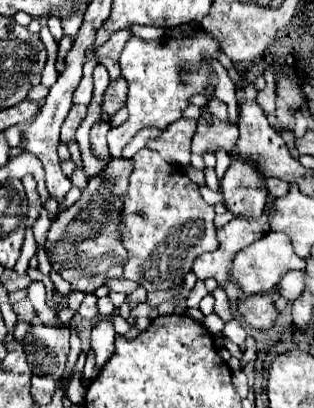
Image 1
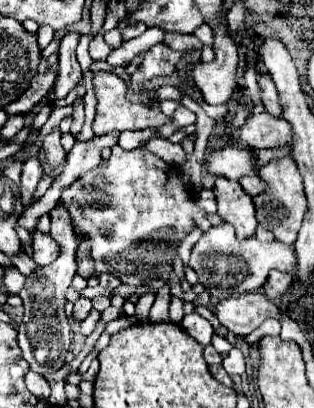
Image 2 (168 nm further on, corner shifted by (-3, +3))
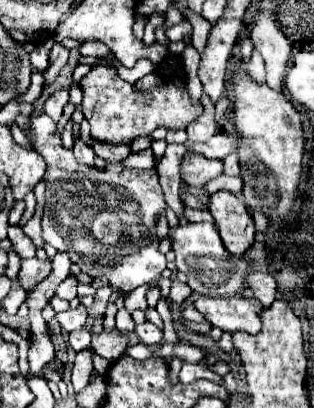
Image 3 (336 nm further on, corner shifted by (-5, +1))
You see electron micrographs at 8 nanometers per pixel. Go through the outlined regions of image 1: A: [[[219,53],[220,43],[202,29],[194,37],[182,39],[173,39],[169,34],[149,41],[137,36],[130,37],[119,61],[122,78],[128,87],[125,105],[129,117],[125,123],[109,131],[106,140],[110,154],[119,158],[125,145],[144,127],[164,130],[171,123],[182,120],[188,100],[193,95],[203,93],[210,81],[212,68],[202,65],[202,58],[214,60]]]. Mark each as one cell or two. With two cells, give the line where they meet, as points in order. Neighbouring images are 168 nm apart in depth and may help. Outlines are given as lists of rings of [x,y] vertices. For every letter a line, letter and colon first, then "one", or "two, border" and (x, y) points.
A: one

